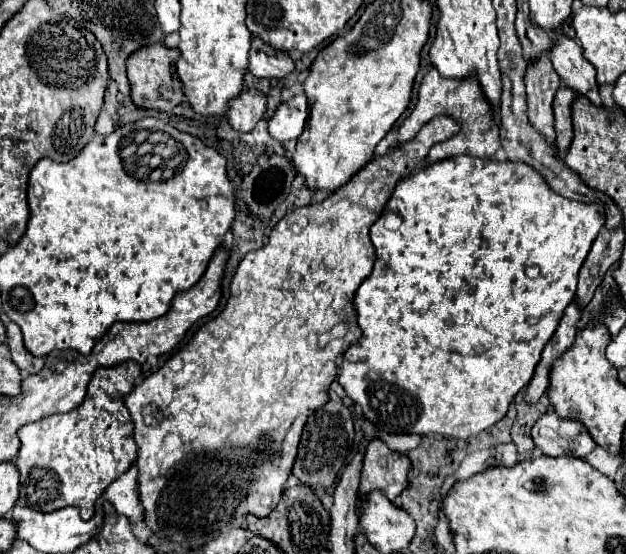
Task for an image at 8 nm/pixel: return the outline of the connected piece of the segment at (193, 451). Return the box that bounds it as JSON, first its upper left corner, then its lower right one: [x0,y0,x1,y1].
[125,115,459,537]

